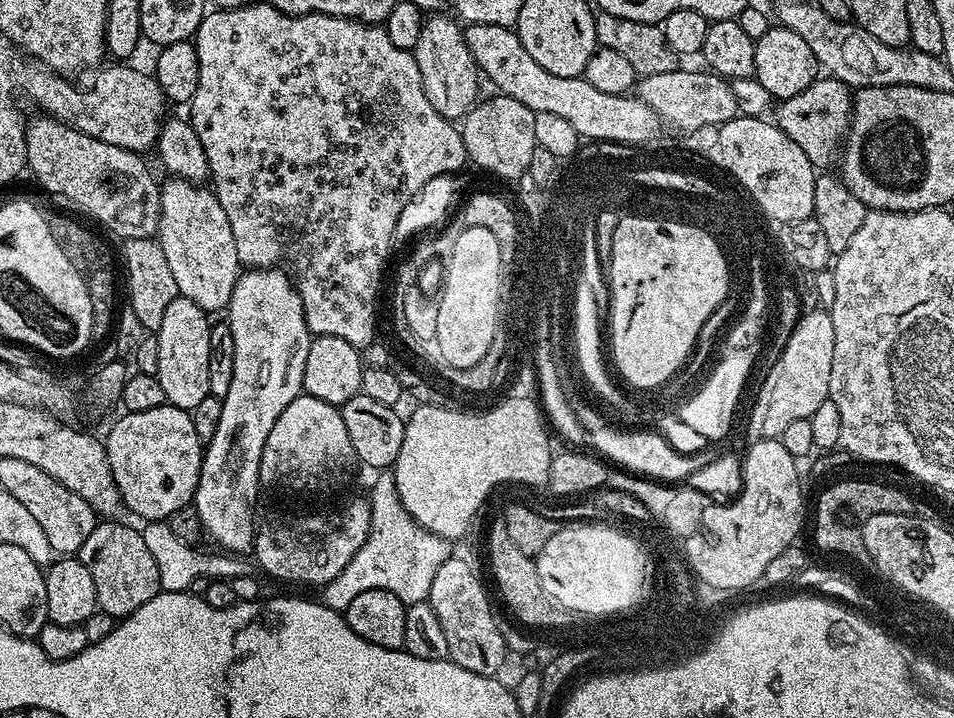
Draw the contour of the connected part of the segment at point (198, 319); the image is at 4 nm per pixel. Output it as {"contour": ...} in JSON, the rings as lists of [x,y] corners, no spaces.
{"contour":[[[176,295],[162,314],[162,326],[155,329],[158,342],[156,381],[162,386],[164,399],[175,408],[190,410],[210,395],[210,323],[209,313],[200,309],[190,298]]]}

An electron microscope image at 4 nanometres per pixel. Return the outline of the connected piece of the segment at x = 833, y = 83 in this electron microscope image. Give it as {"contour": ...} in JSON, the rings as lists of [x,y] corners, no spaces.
{"contour":[[[818,78],[802,94],[794,94],[794,98],[779,101],[774,108],[774,123],[810,158],[817,169],[824,170],[828,163],[837,159],[842,145],[845,143],[848,126],[852,123],[853,89],[831,78]]]}

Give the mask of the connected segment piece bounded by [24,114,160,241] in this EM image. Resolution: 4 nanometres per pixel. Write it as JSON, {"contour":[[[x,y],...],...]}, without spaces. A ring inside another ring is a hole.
{"contour":[[[47,114],[37,115],[37,120],[27,121],[24,130],[26,142],[26,168],[32,176],[52,196],[61,196],[72,204],[77,204],[88,216],[93,216],[100,224],[105,224],[114,235],[125,240],[146,240],[157,235],[160,218],[160,184],[152,177],[150,169],[144,165],[145,157],[138,152],[122,150],[122,146],[110,146],[82,134],[71,124],[57,120]]]}

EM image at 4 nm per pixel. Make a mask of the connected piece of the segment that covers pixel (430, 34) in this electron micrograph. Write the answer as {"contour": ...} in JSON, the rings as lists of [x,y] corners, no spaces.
{"contour":[[[432,14],[425,19],[414,55],[422,74],[426,98],[430,100],[430,106],[434,106],[434,110],[453,122],[459,121],[465,113],[471,111],[480,96],[482,73],[466,46],[464,28],[451,15]]]}

